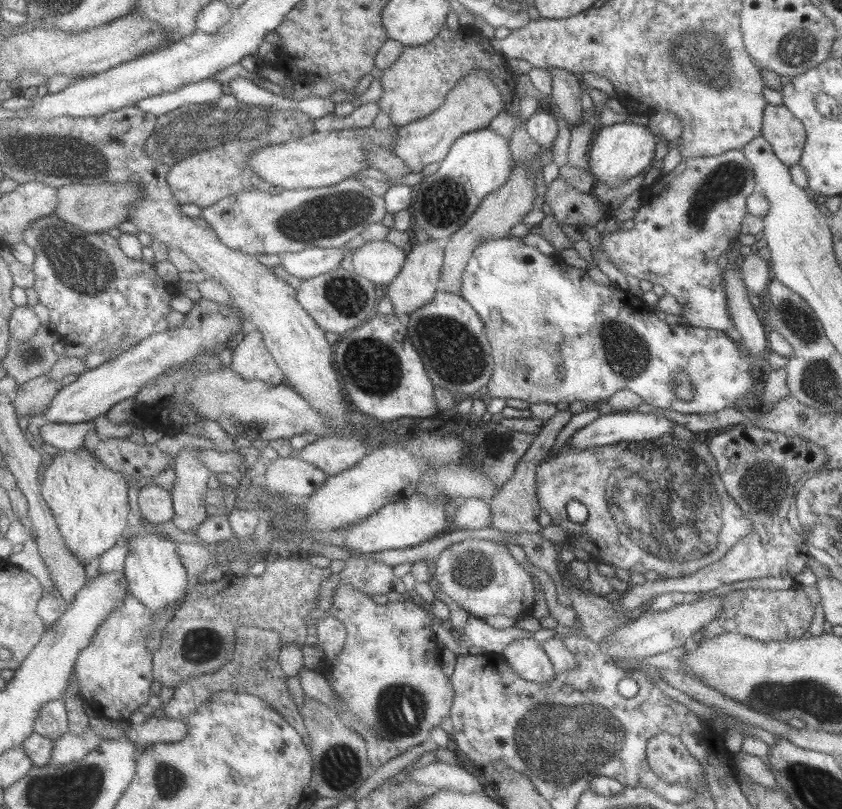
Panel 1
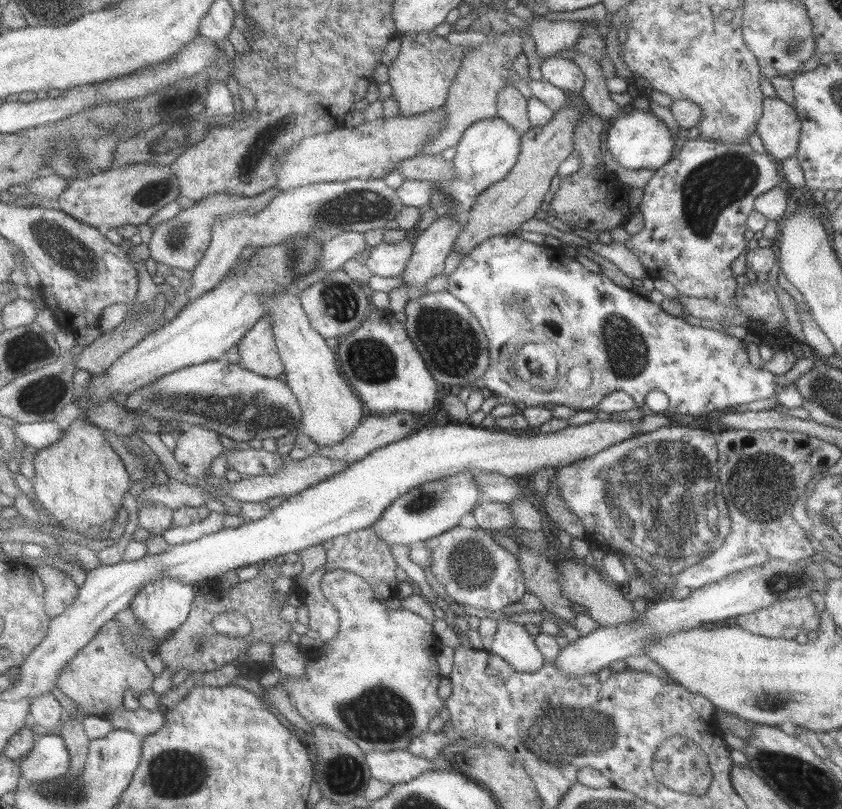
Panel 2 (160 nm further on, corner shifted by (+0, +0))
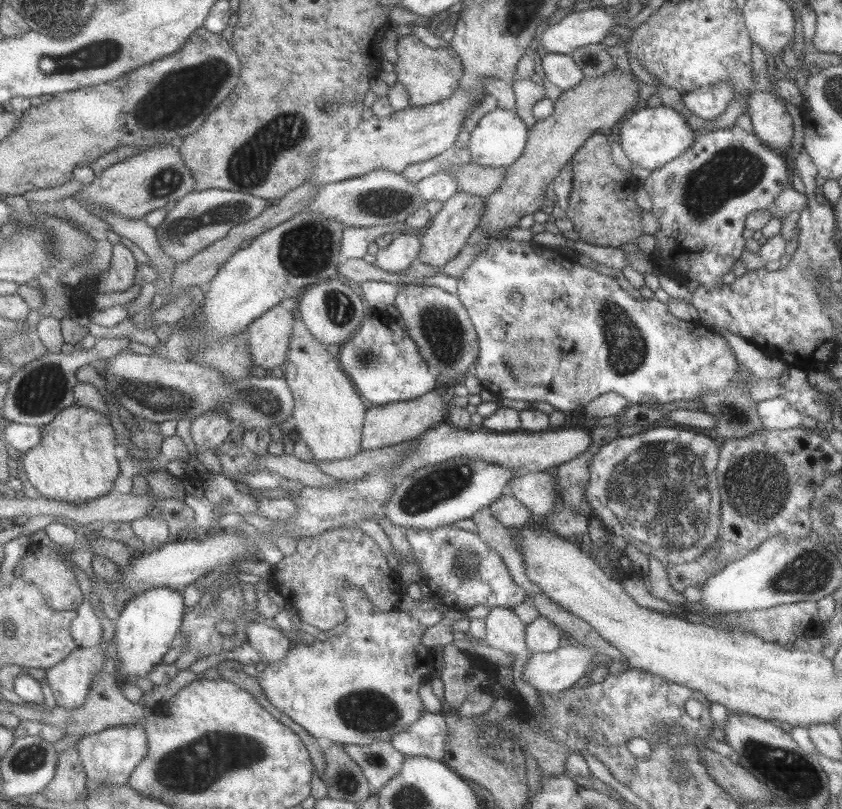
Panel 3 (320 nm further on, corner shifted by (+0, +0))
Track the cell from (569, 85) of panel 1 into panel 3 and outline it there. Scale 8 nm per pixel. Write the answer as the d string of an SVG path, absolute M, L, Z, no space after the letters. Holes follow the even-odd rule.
M595 132L587 138L575 152L571 164L572 187L564 210L566 217L573 223L572 230L577 232L580 240L611 248L635 243L642 234L642 208L636 203L635 192L625 193L623 184L631 176L613 164L605 132Z

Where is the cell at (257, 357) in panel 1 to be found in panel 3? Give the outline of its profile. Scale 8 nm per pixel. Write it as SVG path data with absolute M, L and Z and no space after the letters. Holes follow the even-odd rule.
M275 306L252 322L246 331L257 365L263 369L284 368L294 338L296 310Z

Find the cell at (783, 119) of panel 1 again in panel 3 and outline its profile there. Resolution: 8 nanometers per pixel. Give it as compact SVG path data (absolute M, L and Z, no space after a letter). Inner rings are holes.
M757 89L746 100L752 133L767 148L783 155L792 140L792 120L779 98L770 92Z

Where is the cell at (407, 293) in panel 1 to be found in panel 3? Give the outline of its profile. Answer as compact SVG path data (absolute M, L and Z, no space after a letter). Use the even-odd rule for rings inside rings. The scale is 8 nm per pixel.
M456 191L455 194L452 194L442 203L441 209L430 218L423 229L423 235L421 232L421 252L417 259L423 264L429 264L429 266L439 269L451 260L466 244L469 234L478 227L485 201L484 198L467 194L465 191Z

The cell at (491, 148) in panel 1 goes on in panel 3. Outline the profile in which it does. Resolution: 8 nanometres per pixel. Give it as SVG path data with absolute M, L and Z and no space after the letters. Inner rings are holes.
M497 106L485 113L471 131L466 145L469 150L469 163L489 168L507 168L522 154L528 137L528 128L512 110Z

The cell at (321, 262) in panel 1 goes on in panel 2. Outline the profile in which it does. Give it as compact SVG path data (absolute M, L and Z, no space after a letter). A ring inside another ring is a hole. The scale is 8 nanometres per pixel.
M345 231L324 243L324 256L318 270L337 271L355 256L366 256L370 250L366 234L361 231Z

